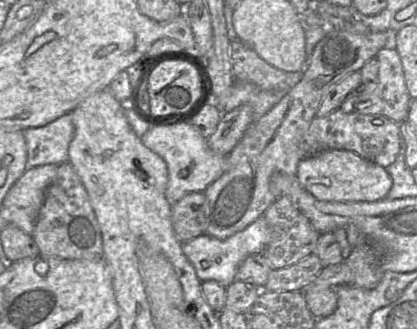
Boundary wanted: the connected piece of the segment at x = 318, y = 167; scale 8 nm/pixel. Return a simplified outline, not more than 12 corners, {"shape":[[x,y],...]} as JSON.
{"shape":[[343,149],[301,159],[297,178],[329,202],[379,201],[386,168]]}

